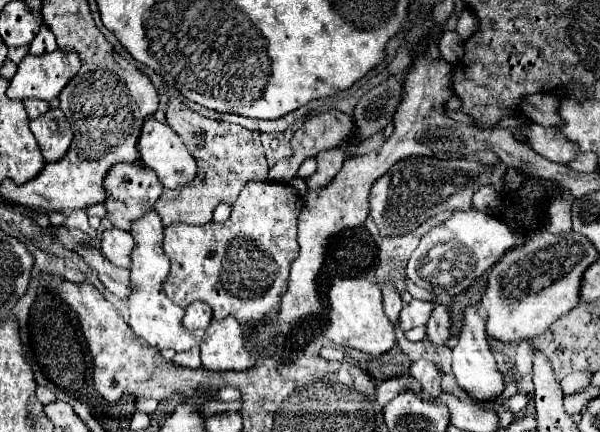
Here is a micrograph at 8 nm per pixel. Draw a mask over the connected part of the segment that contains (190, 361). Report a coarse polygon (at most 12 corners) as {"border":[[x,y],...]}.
{"border":[[199,347],[181,351],[173,357],[181,367],[201,367]]}

